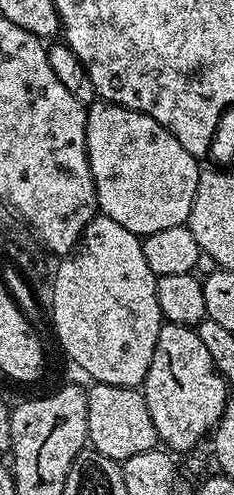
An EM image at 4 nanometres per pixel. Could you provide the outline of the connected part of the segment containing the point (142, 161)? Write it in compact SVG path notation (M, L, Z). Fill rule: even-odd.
M102 100L90 103L87 106L87 159L102 217L117 220L121 228L146 236L184 225L191 215L201 173L200 159L185 152L185 148L181 148L181 140L149 115Z

